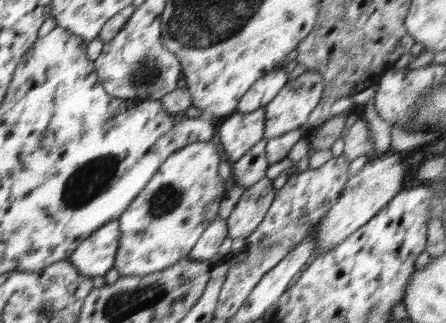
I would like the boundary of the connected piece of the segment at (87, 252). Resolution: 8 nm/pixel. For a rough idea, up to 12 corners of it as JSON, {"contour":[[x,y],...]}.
{"contour":[[118,219],[102,224],[68,258],[85,276],[114,267]]}

